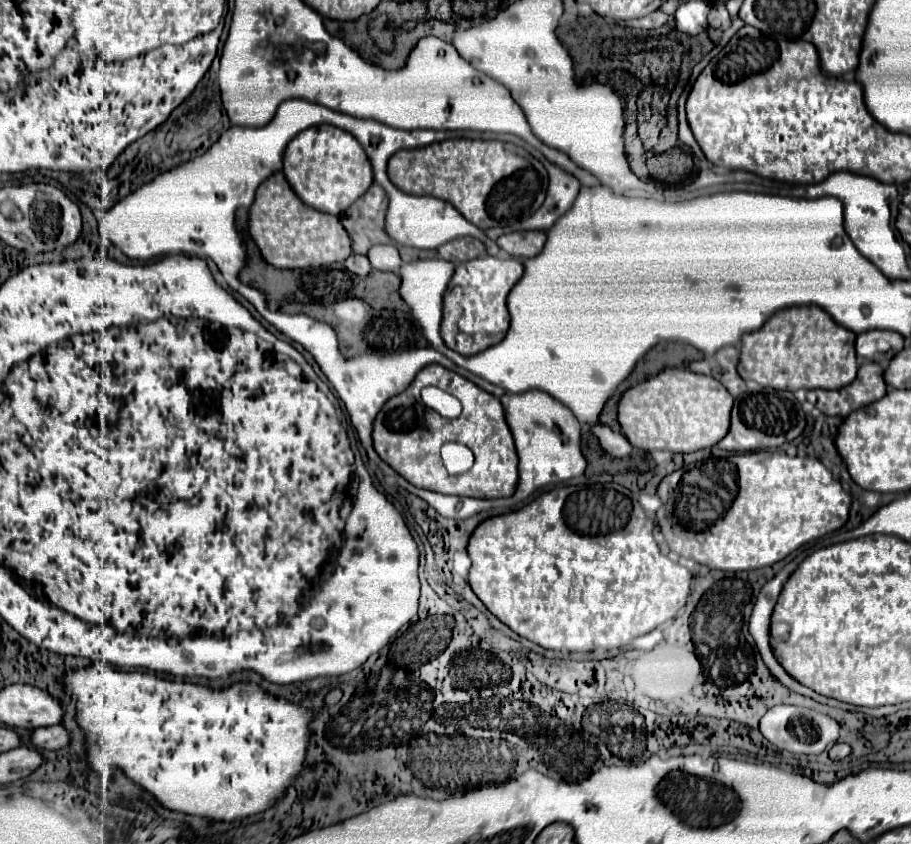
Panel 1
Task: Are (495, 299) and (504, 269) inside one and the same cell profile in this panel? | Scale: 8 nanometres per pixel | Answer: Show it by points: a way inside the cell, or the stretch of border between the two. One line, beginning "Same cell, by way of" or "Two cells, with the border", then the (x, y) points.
Same cell, by way of (499, 299)

